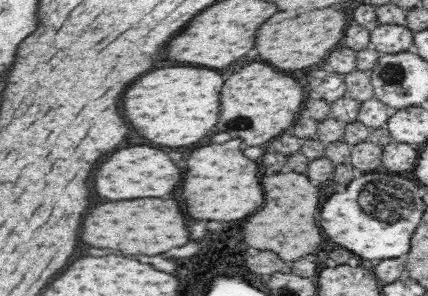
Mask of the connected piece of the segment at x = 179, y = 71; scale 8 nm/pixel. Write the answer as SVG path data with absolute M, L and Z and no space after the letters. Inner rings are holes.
M166 67L156 69L148 75L142 75L136 79L126 93L122 95L122 111L126 121L146 139L164 145L164 147L184 147L200 141L218 121L220 113L220 89L224 85L224 77L212 69L200 69L200 67Z

